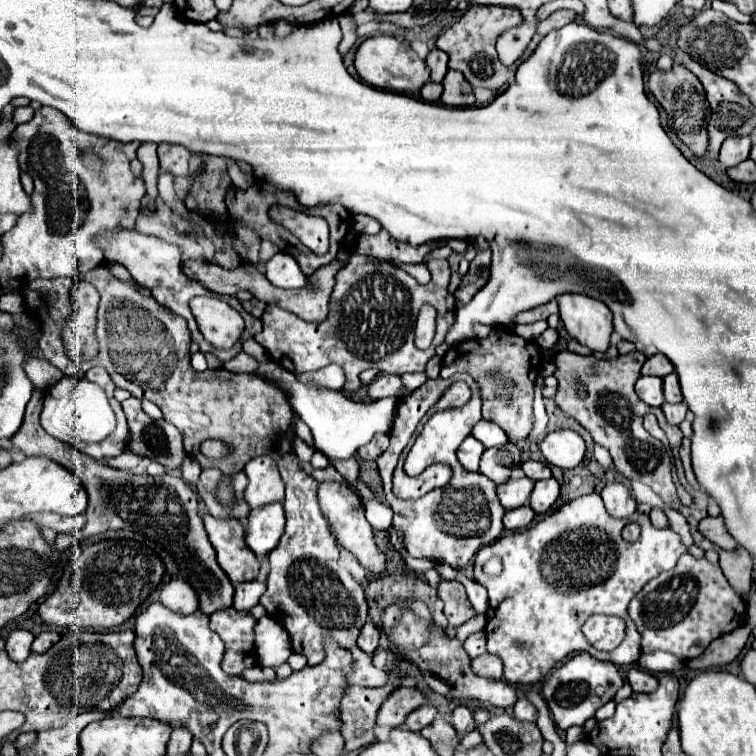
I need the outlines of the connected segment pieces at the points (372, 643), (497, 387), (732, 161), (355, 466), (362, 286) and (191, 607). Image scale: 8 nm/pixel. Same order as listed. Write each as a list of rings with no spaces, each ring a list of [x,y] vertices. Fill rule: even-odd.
[[[367,622],[363,628],[361,628],[361,634],[359,634],[359,648],[365,650],[367,654],[373,654],[373,650],[379,646],[379,636],[381,636],[381,630],[373,624],[373,622]]]
[[[493,326],[487,338],[467,340],[457,344],[443,366],[457,368],[455,372],[469,372],[475,382],[479,382],[479,392],[483,400],[483,418],[499,424],[511,442],[521,442],[529,436],[533,428],[533,386],[535,378],[541,372],[543,354],[535,340],[525,340],[513,332],[509,326]],[[455,356],[453,360],[449,360]],[[483,372],[487,372],[487,380],[483,380]],[[491,372],[495,372],[491,376]]]
[[[735,136],[735,138],[727,138],[721,146],[721,154],[719,160],[721,164],[725,164],[727,168],[743,162],[749,158],[749,150],[751,150],[751,138],[749,136]]]
[[[355,457],[347,460],[337,460],[333,463],[335,469],[348,481],[355,481],[359,475],[359,464]]]
[[[353,256],[337,274],[337,284],[331,294],[335,304],[331,302],[329,316],[323,322],[311,324],[293,312],[283,312],[281,308],[271,306],[271,316],[261,316],[263,330],[255,336],[255,340],[273,360],[293,374],[319,370],[327,364],[341,366],[345,372],[343,390],[347,394],[361,388],[359,374],[367,368],[399,376],[405,372],[423,372],[429,358],[435,356],[435,348],[445,340],[447,328],[451,328],[455,322],[455,298],[447,290],[451,278],[447,260],[429,260],[427,268],[431,272],[431,282],[423,286],[417,284],[413,276],[389,262]],[[423,304],[431,304],[439,310],[435,338],[427,350],[419,350],[413,344],[417,312]]]
[[[173,578],[169,584],[165,584],[161,588],[159,600],[163,604],[167,604],[167,608],[171,608],[179,614],[191,614],[199,608],[199,600],[195,596],[195,590],[183,578]]]

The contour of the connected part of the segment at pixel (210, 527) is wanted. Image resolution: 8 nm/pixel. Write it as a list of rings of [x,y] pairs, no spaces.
[[[209,514],[203,516],[203,522],[217,552],[217,562],[229,580],[233,584],[255,580],[259,574],[259,560],[251,548],[245,546],[245,528],[241,522],[235,518],[217,520]]]

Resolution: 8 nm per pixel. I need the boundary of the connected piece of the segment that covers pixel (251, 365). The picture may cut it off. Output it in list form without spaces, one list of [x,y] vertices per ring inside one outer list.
[[[239,352],[235,356],[235,360],[229,360],[223,364],[229,372],[235,372],[235,374],[243,374],[243,372],[255,372],[255,368],[259,366],[259,362],[255,358],[251,358],[249,354],[245,352]]]

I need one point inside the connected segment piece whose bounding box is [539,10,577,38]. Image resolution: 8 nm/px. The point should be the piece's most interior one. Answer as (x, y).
(561, 17)

